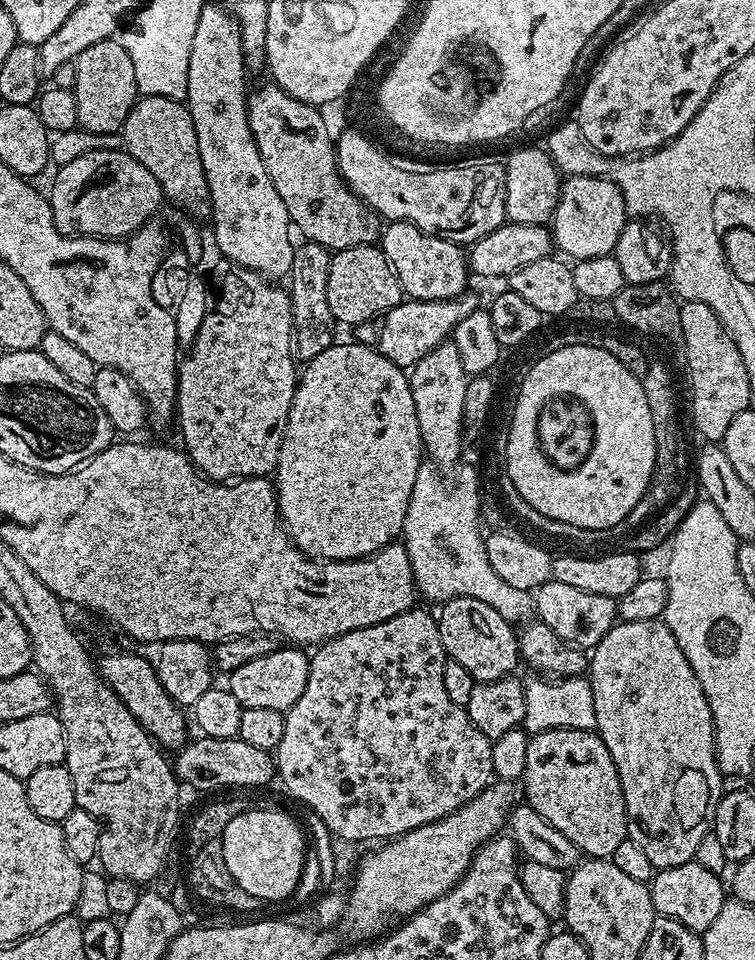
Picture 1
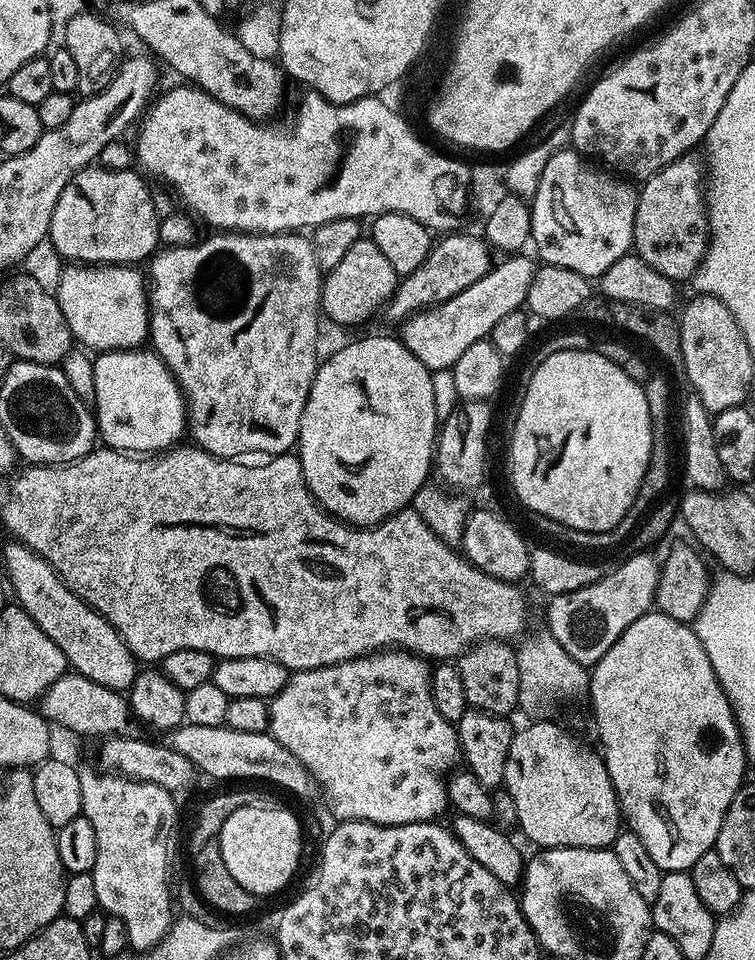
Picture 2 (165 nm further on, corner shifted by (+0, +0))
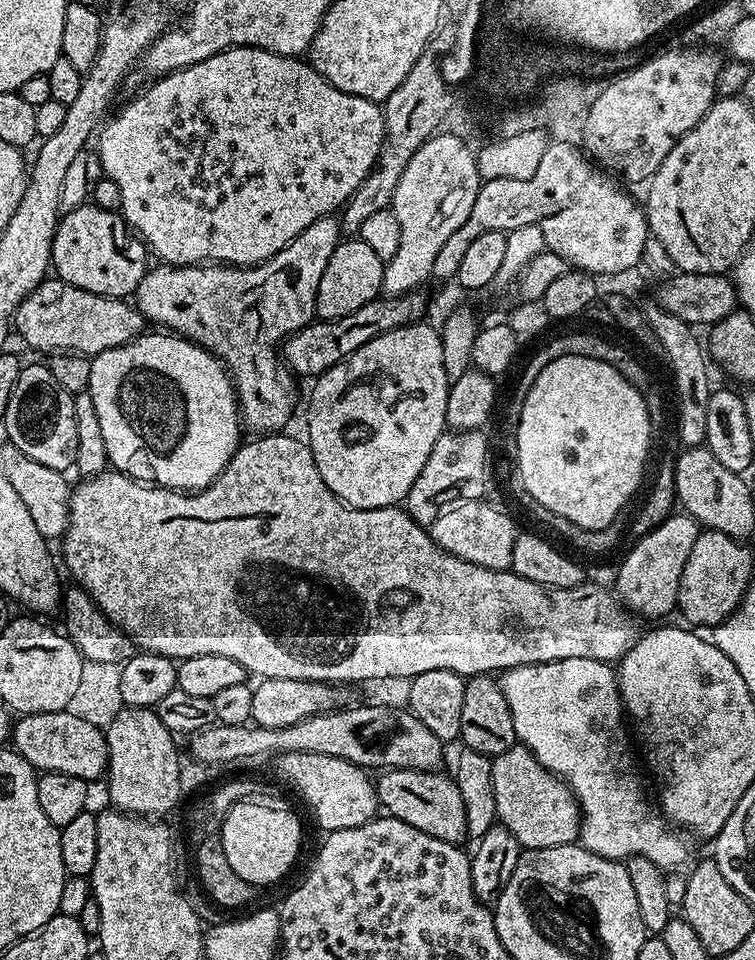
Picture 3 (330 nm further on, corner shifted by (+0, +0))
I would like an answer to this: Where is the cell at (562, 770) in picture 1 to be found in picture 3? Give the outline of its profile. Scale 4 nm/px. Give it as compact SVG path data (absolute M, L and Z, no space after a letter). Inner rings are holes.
M517 746L506 750L492 761L492 781L494 782L494 806L496 818L520 844L521 849L549 848L563 844L575 844L580 838L580 805L560 777L546 770L529 748Z

